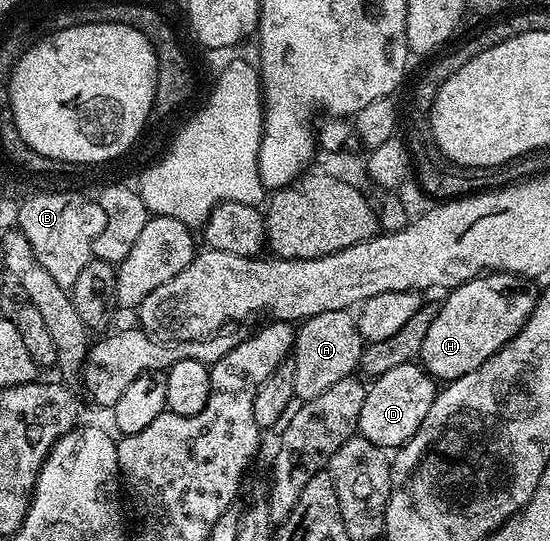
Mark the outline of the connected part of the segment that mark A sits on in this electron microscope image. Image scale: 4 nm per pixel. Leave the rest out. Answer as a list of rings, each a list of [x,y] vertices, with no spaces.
[[[346,309],[321,311],[298,326],[293,350],[293,387],[300,402],[313,399],[324,391],[329,391],[333,383],[352,376],[359,368],[365,342],[359,334],[355,313]]]

